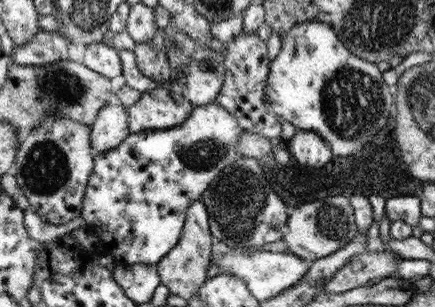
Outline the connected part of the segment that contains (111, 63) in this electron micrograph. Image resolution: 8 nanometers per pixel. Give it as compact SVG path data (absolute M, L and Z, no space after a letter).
M101 41L85 46L82 65L109 80L121 74L117 50L104 45Z

